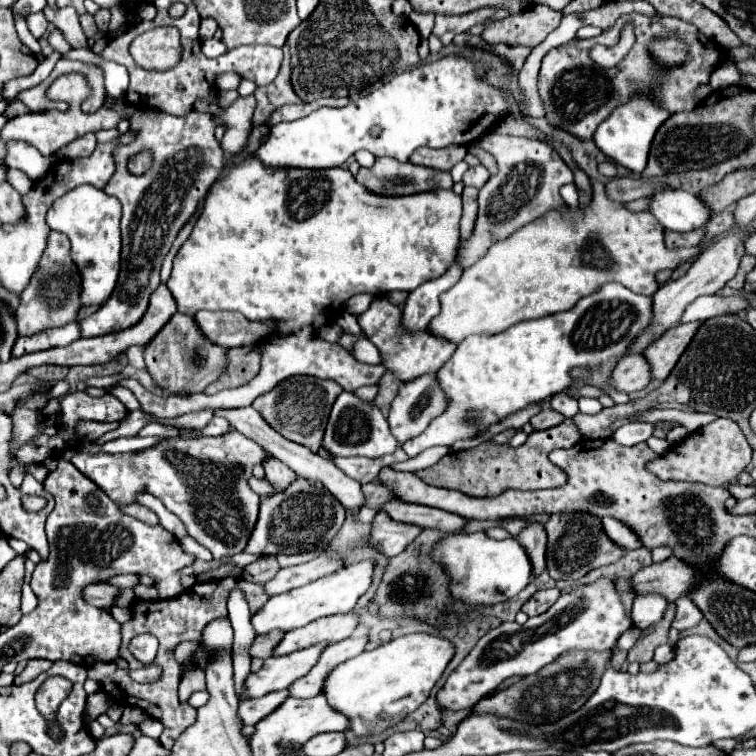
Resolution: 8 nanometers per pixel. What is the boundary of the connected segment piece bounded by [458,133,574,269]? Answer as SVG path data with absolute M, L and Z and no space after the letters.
M486 133L472 145L492 153L498 161L498 175L490 177L490 181L480 189L478 195L478 217L474 229L466 239L462 239L458 247L458 263L462 269L468 269L476 263L490 245L510 237L516 229L532 223L548 211L564 211L566 203L560 197L558 189L564 183L574 181L574 173L560 159L560 155L542 141L534 141L528 137L510 137Z

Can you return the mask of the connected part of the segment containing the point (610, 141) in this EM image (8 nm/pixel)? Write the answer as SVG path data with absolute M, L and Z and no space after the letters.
M638 95L638 97L630 99L630 103L618 107L604 123L600 123L600 127L594 133L594 143L614 163L618 163L634 173L642 173L646 167L652 137L654 137L656 129L662 125L662 121L668 117L670 117L670 113L658 109L650 97Z

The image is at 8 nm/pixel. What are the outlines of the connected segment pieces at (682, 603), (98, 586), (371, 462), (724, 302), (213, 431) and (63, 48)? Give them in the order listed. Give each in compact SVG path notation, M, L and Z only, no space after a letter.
M680 597L674 605L676 605L676 615L672 619L674 629L678 629L678 631L690 629L702 619L702 613L698 611L698 607L688 597Z
M92 583L86 585L82 591L82 597L86 603L94 605L94 607L104 607L104 605L112 605L114 595L118 595L118 587L112 585L104 585L104 583Z
M400 447L394 455L388 455L386 459L366 459L366 457L334 457L334 465L340 467L348 477L360 481L360 483L370 483L376 479L378 471L382 467L388 467L394 461L406 461L408 455Z
M708 295L708 297L698 297L694 299L684 315L682 321L702 321L702 319L710 319L714 315L726 315L726 313L740 313L746 307L746 301L742 297L716 297L716 295Z
M214 417L204 429L198 431L198 435L200 435L200 437L218 437L218 435L224 435L224 433L228 431L228 427L230 427L230 423L228 423L226 419Z
M58 29L50 31L50 35L48 35L48 43L52 45L52 49L56 49L56 51L60 51L60 53L70 51L70 43L62 37L62 33L60 33Z

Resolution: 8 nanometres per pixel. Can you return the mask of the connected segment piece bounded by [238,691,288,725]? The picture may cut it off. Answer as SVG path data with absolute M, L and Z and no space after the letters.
M274 691L260 699L242 701L238 707L238 717L244 725L256 725L260 719L270 715L278 705L282 705L286 701L286 697L288 697L286 691Z

